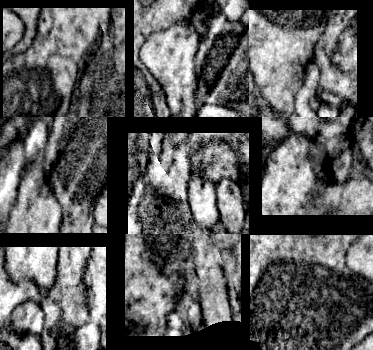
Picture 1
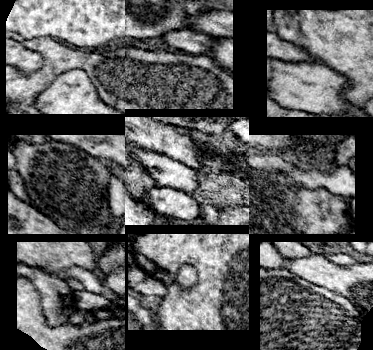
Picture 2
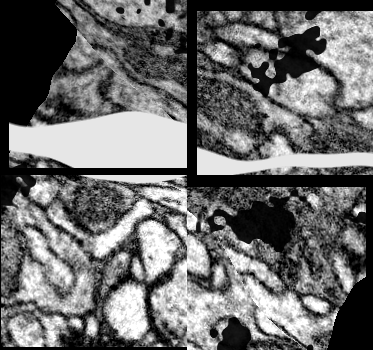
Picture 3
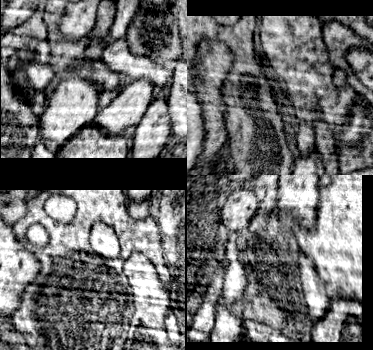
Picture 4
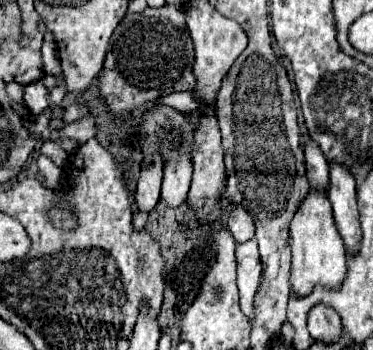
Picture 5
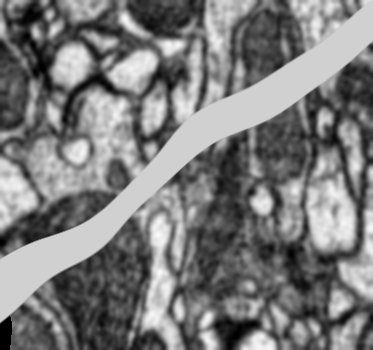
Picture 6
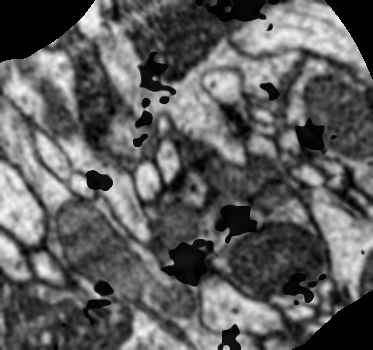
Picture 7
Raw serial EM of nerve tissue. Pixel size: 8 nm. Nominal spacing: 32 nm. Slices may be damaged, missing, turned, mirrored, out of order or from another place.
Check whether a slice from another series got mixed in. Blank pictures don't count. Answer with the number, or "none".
none

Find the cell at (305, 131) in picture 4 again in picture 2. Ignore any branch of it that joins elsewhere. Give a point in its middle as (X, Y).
(186, 40)

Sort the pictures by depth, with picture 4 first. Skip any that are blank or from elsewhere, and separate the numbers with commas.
4, 3, 6, 2, 1, 5, 7

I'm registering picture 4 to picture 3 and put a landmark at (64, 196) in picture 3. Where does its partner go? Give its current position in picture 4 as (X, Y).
(146, 0)

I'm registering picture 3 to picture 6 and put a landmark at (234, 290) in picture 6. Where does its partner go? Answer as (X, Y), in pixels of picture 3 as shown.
(330, 235)

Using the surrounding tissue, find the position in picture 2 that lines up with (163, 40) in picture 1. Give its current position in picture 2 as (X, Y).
(58, 86)

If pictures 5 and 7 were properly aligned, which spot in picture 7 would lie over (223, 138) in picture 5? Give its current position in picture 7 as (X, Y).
(138, 245)

